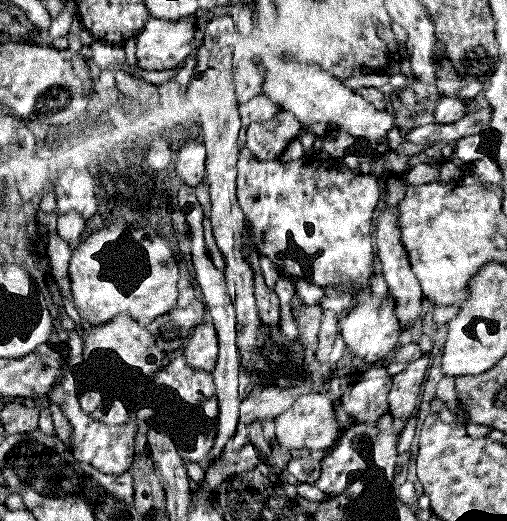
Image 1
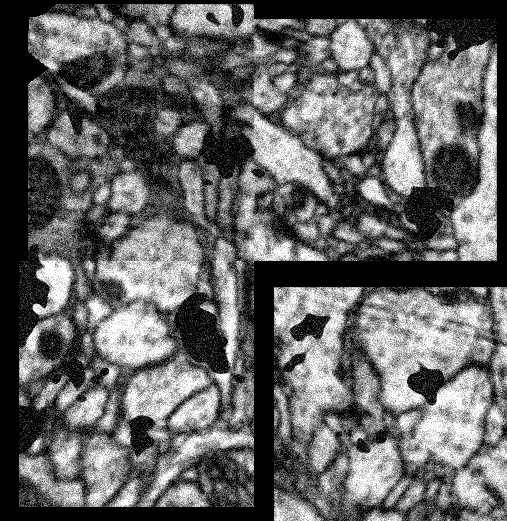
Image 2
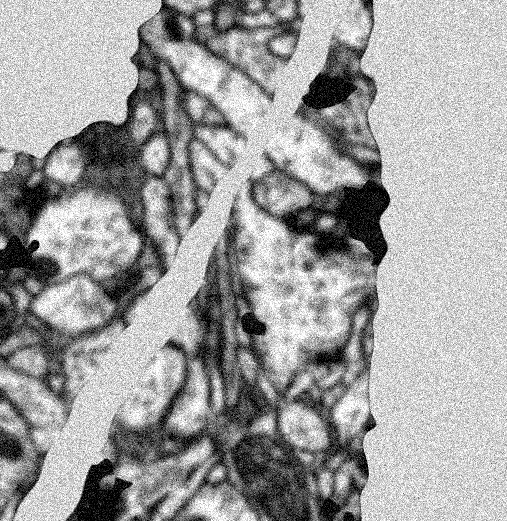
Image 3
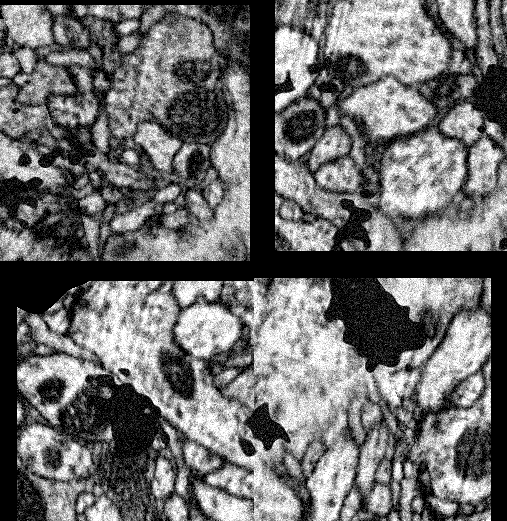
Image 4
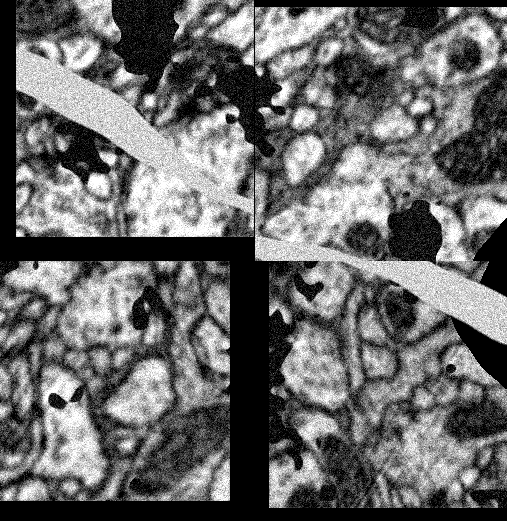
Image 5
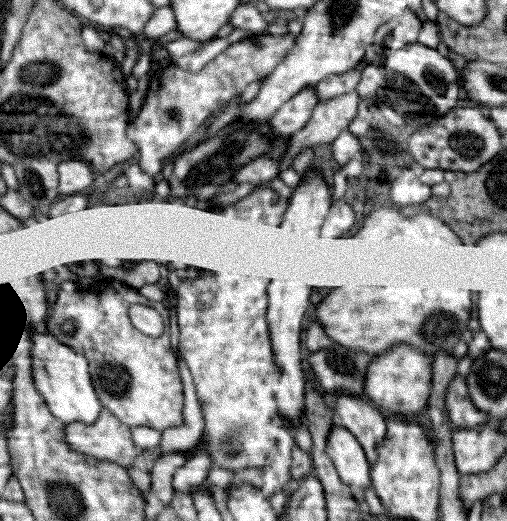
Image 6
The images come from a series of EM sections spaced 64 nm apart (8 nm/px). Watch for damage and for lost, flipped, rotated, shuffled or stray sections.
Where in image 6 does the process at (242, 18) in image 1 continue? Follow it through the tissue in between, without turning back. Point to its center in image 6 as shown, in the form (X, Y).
(183, 47)

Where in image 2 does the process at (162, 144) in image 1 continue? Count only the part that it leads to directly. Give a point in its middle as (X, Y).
(168, 122)

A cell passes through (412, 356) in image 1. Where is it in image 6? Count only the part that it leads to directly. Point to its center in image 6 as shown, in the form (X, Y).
(182, 504)

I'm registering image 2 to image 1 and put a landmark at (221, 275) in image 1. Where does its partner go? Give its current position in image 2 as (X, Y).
(232, 271)

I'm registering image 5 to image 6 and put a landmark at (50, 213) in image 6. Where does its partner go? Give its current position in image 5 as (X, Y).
(32, 127)

